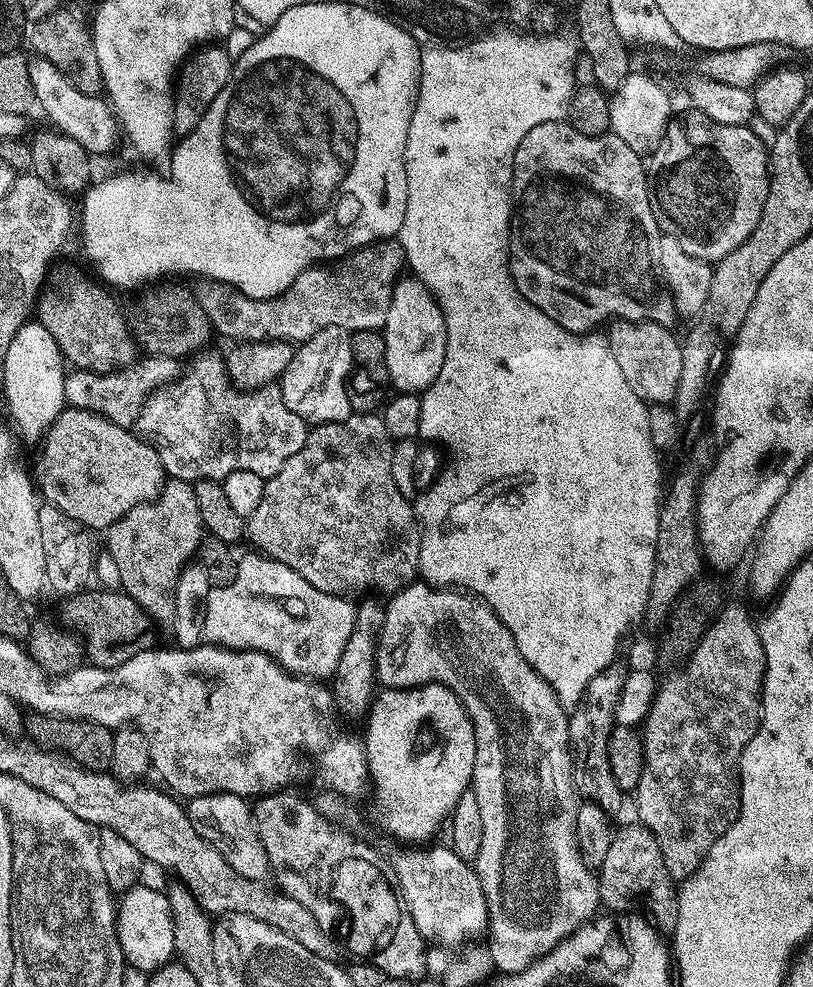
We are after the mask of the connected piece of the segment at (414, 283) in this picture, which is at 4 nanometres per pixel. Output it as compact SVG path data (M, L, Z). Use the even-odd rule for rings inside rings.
M415 275L397 279L392 285L390 310L386 310L386 322L382 329L386 342L386 370L391 387L397 393L410 392L422 394L438 378L438 370L442 370L442 358L446 358L446 322L444 315L432 291Z

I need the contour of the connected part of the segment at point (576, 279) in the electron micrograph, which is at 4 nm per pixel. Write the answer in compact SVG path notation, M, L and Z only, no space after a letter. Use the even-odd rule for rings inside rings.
M564 120L542 122L542 126L534 126L518 142L518 150L514 150L512 163L512 217L508 219L508 273L512 275L512 285L516 287L521 298L530 302L546 318L558 322L562 330L577 334L592 334L597 331L599 324L609 322L643 322L645 324L675 325L678 317L672 295L664 285L664 273L658 266L658 242L661 238L660 227L654 218L652 195L648 193L648 173L641 153L630 150L622 138L611 134L603 136L587 136Z

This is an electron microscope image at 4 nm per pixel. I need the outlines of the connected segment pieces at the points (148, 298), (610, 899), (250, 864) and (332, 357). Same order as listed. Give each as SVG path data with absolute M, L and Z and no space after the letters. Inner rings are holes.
M164 288L161 292L146 293L137 302L136 313L131 313L130 327L137 345L150 356L195 357L207 349L204 347L208 339L214 336L206 310L202 310L199 299L184 288Z
M639 822L615 829L606 858L598 869L600 902L612 914L636 914L641 908L661 933L671 933L678 922L677 885L662 862L662 850L651 831Z
M229 792L217 794L215 796L194 796L187 801L186 811L194 830L203 840L209 841L246 878L260 880L262 874L269 871L266 850L260 841L260 835L256 832L256 826L245 797L235 796Z
M327 328L303 341L293 351L290 366L280 377L280 396L309 425L329 424L353 415L348 397L348 372L352 369L352 338L346 328Z

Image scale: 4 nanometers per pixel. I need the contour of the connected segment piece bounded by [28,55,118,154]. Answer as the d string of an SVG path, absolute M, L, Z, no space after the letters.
M37 55L28 60L28 74L40 112L52 123L49 125L55 131L74 138L74 142L78 142L78 146L82 146L89 154L108 152L115 146L118 121L111 104L103 95L82 94L82 90L74 87L60 71L50 66L50 62Z

